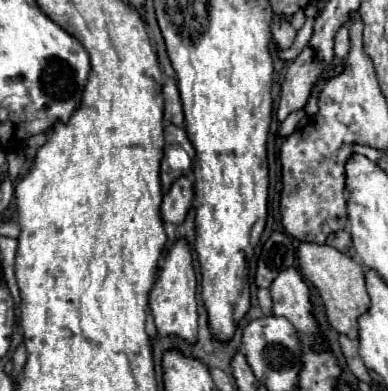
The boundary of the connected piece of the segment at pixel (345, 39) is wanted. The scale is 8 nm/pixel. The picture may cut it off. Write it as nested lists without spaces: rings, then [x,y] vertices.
[[[342,27],[336,33],[336,45],[334,45],[334,55],[338,59],[346,59],[350,53],[350,37],[348,37],[348,27]]]

